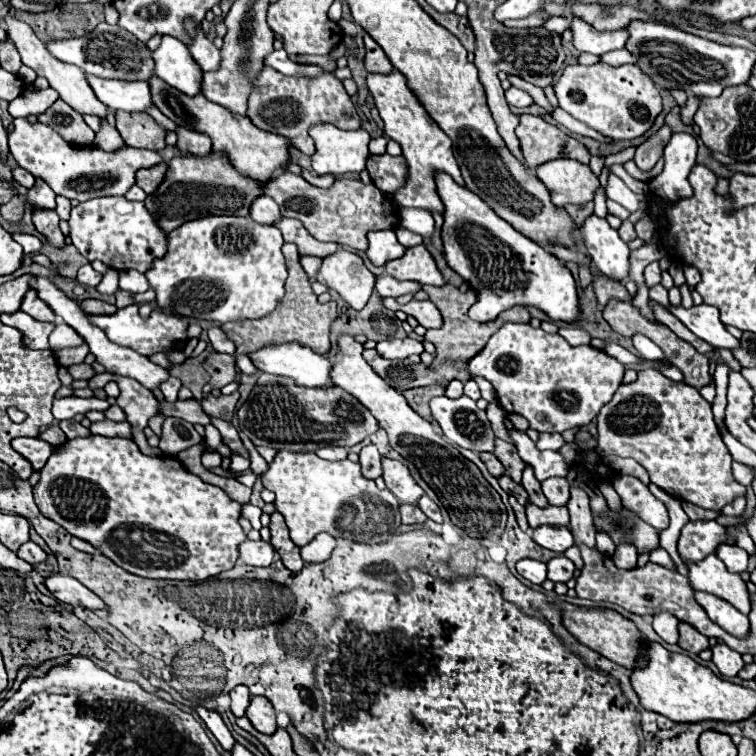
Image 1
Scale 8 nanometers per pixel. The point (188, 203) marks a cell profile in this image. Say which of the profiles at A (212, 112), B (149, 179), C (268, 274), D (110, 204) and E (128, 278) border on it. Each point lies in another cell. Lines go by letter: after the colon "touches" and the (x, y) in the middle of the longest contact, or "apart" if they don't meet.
A: touches (234, 167)
B: touches (161, 181)
C: touches (204, 216)
D: touches (153, 218)
E: apart

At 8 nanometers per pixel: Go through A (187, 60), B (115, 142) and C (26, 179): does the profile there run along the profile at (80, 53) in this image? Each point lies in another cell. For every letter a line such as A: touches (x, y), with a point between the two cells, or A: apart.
A: touches (154, 62)
B: apart
C: apart

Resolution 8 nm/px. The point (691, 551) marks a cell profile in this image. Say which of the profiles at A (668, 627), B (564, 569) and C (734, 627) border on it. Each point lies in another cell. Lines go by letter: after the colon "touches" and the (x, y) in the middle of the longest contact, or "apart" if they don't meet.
A: apart
B: apart
C: apart

